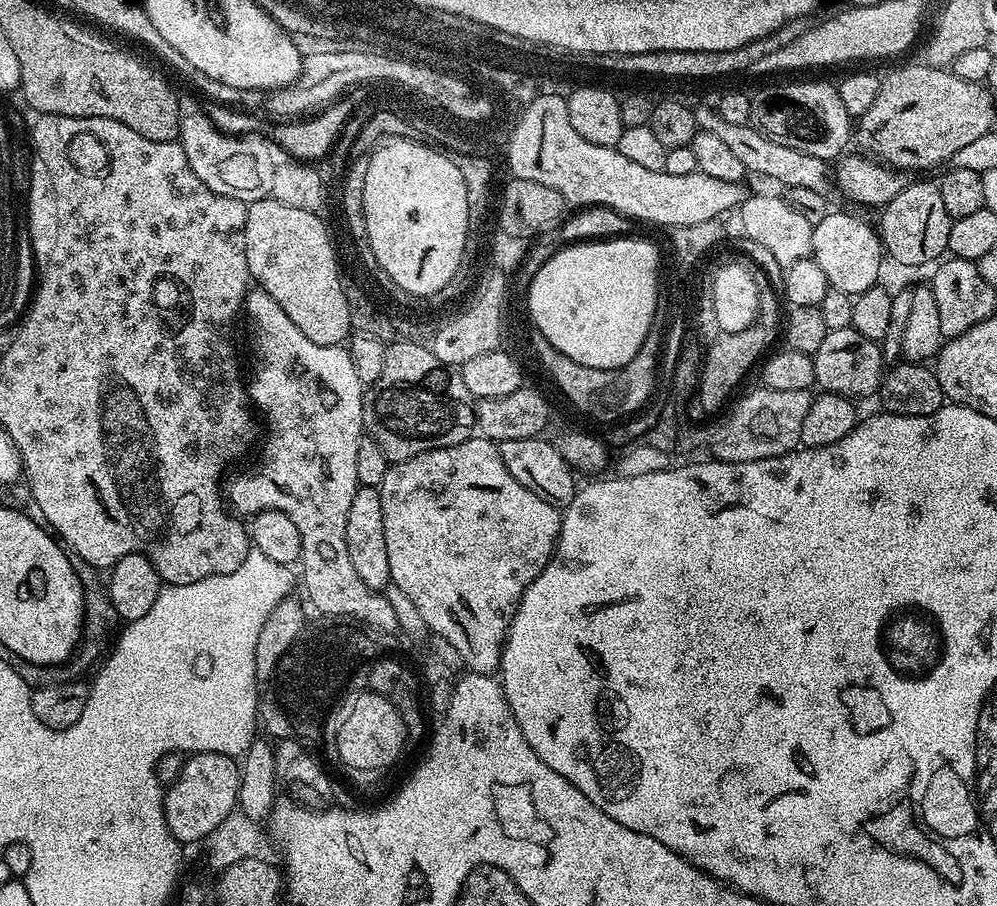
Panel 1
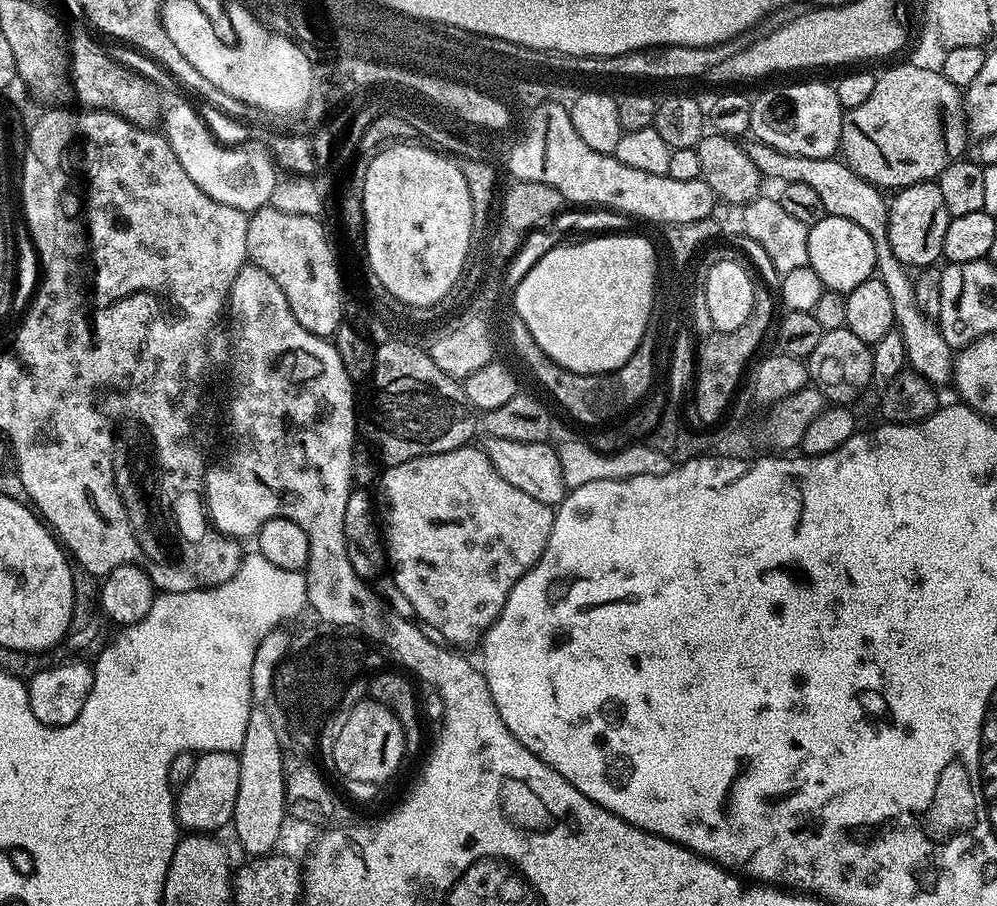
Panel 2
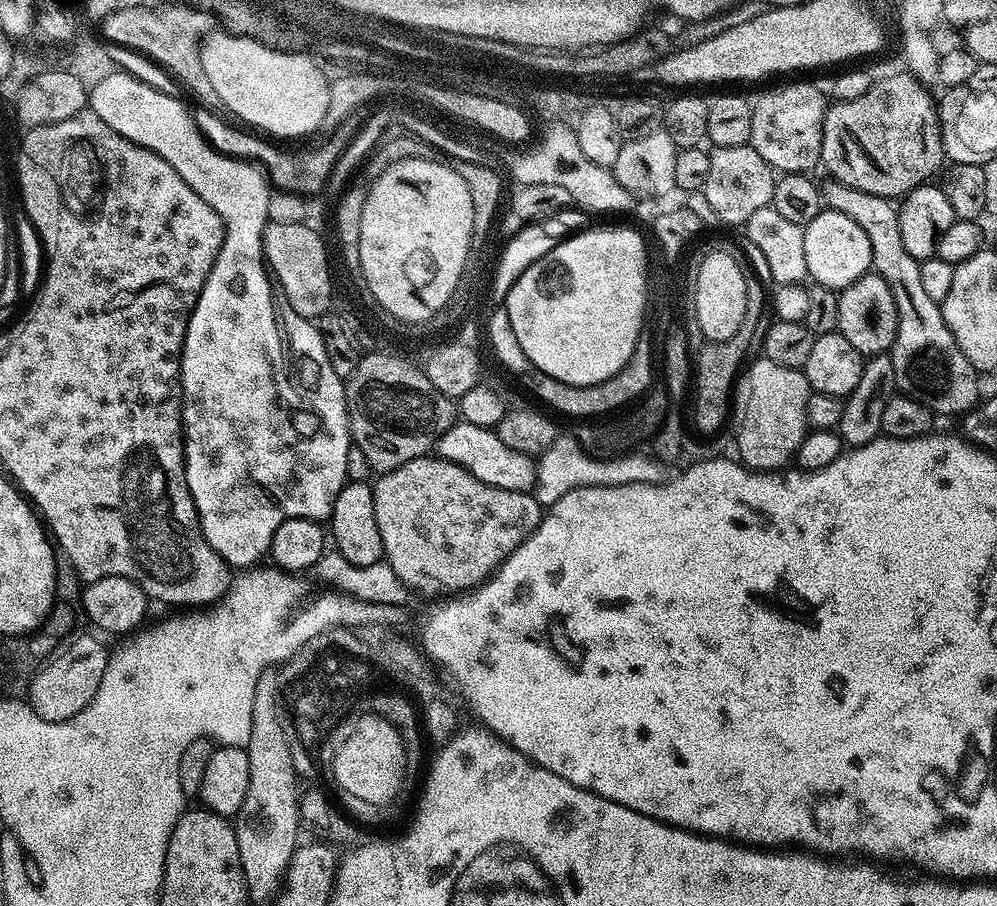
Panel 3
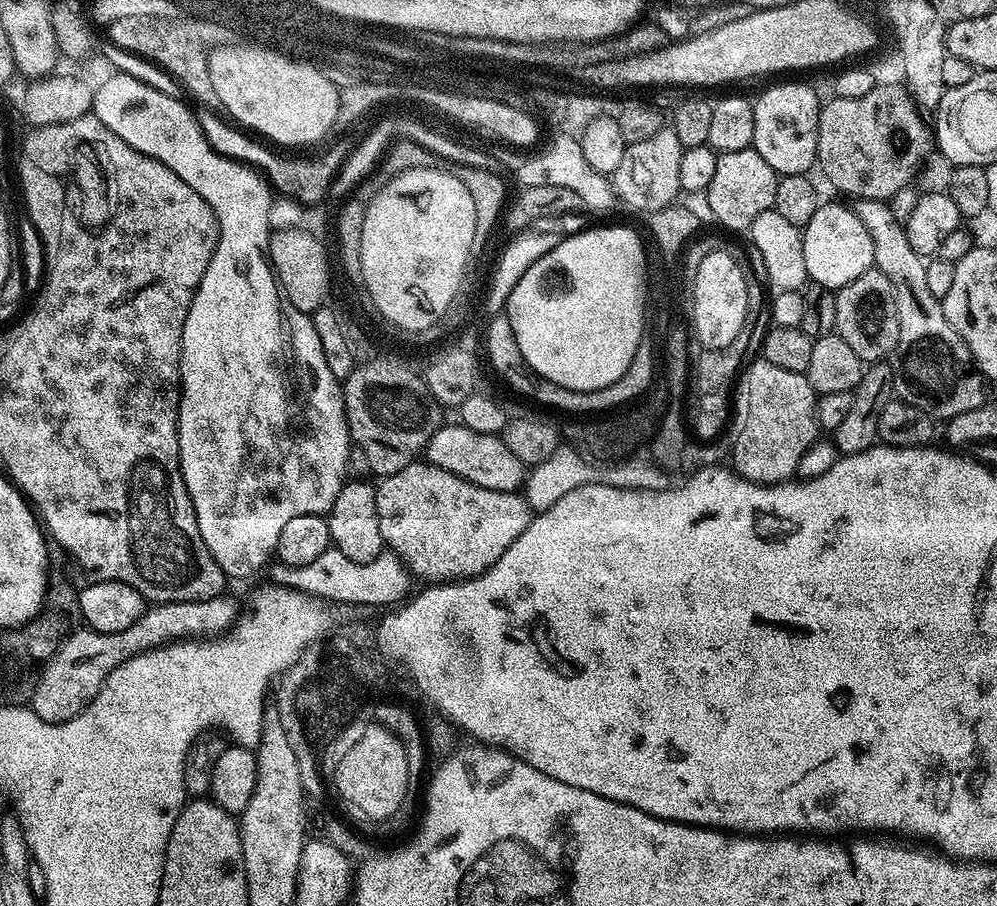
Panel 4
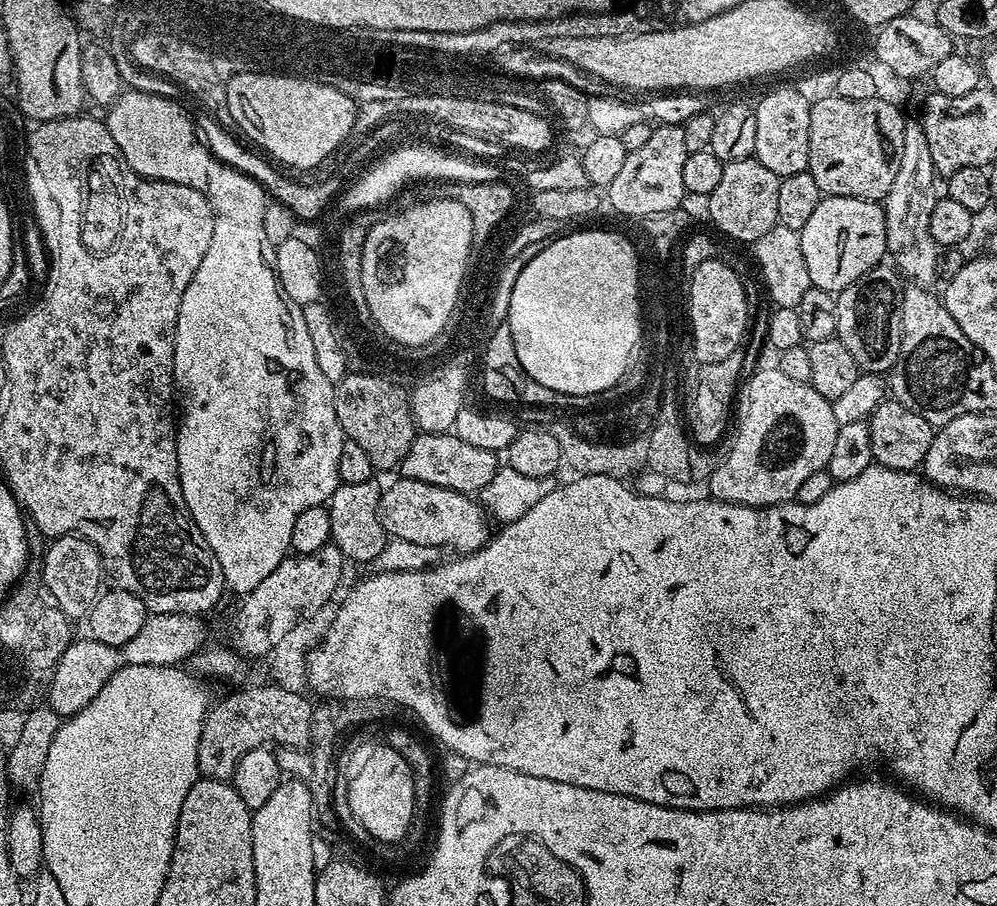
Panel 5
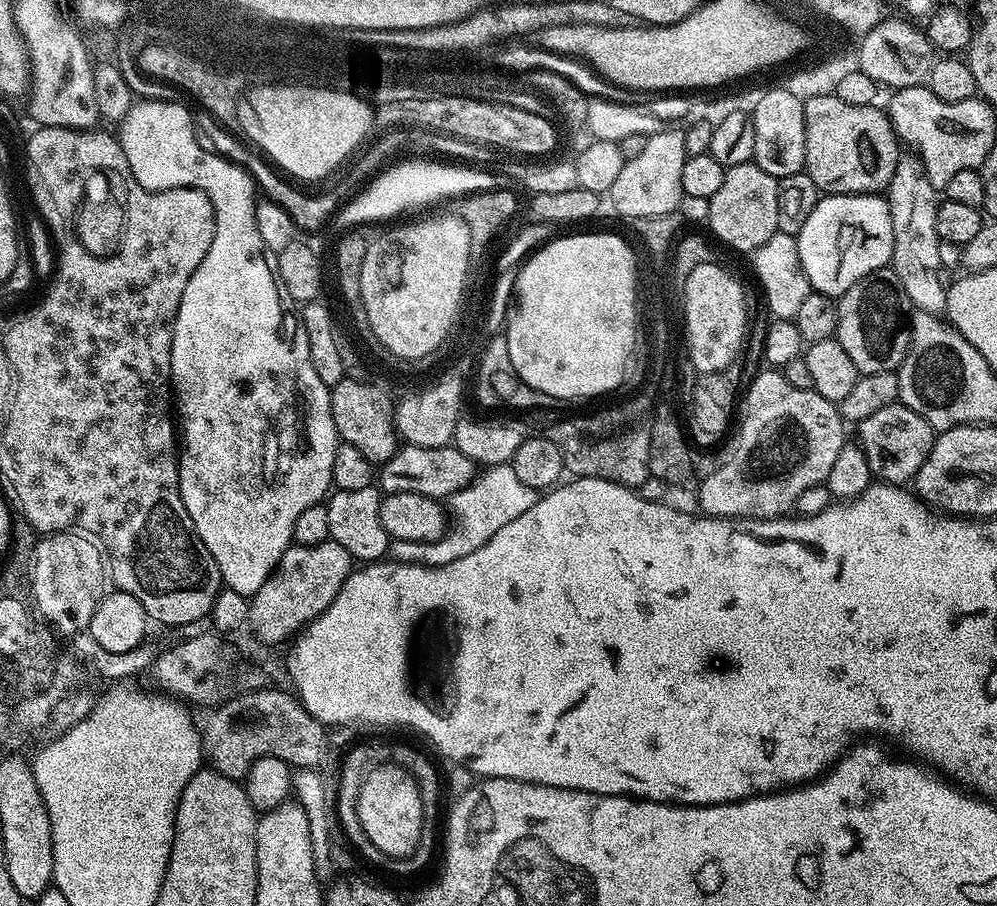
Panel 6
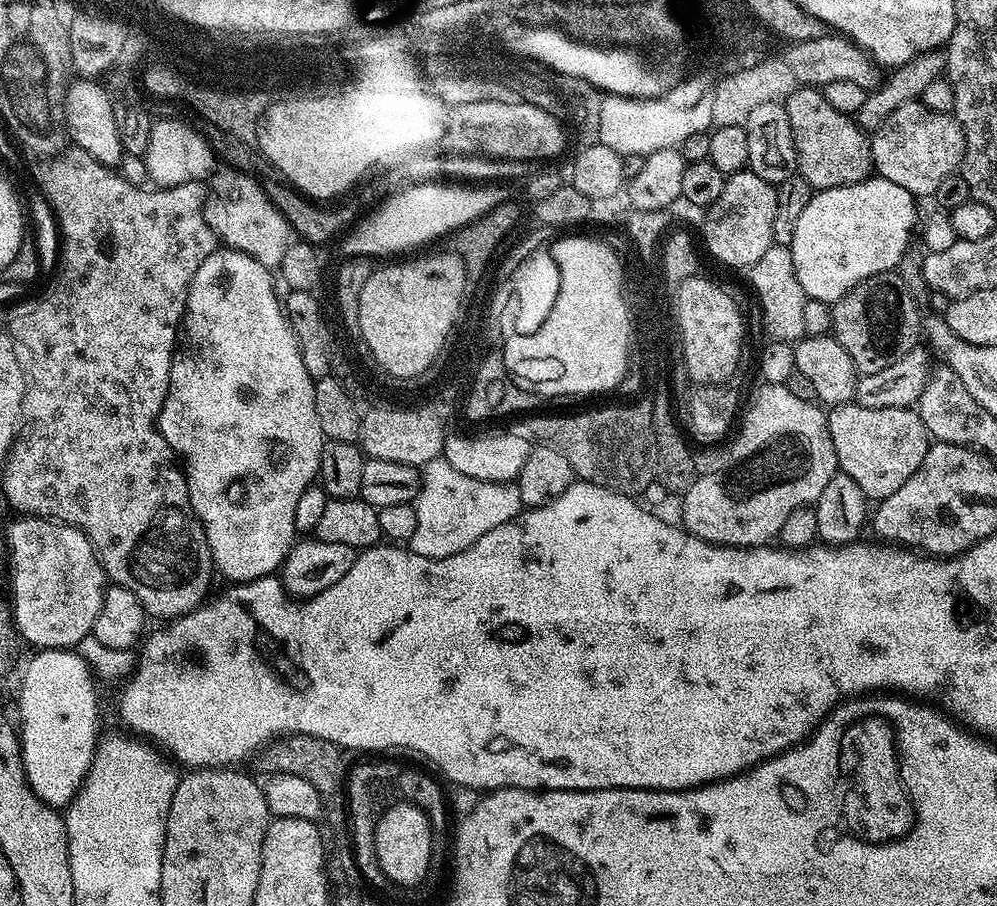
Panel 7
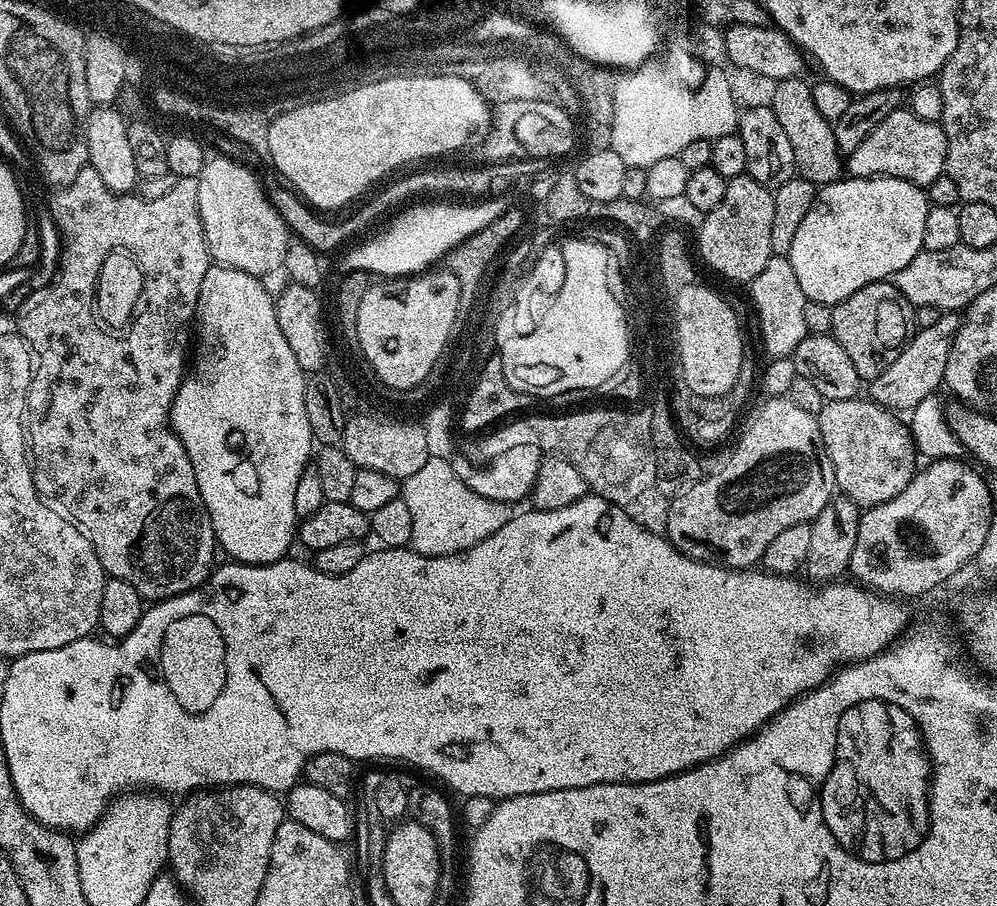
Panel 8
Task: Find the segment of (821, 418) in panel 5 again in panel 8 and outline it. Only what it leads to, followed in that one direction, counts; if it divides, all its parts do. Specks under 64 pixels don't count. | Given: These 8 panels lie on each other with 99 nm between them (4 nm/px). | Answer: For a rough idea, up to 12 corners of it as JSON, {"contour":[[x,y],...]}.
{"contour":[[765,404],[671,501],[682,554],[752,568],[836,479],[816,417]]}

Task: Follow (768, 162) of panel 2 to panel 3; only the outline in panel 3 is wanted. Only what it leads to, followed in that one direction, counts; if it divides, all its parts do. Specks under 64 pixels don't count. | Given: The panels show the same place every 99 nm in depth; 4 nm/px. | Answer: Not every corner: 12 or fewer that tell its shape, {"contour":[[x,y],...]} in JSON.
{"contour":[[835,178],[825,205],[862,226],[898,330],[896,388],[933,414],[981,399],[976,367],[922,287],[897,205]]}

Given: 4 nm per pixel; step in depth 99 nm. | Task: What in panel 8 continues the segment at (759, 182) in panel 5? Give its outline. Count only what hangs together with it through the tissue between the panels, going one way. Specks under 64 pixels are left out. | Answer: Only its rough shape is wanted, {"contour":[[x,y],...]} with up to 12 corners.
{"contour":[[728,181],[698,229],[700,256],[750,282],[773,255],[773,189]]}

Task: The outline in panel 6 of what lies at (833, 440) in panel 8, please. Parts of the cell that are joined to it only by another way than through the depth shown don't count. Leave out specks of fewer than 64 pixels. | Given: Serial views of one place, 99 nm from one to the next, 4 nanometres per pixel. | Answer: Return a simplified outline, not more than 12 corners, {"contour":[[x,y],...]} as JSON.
{"contour":[[899,402],[859,421],[873,477],[904,486],[934,430]]}

